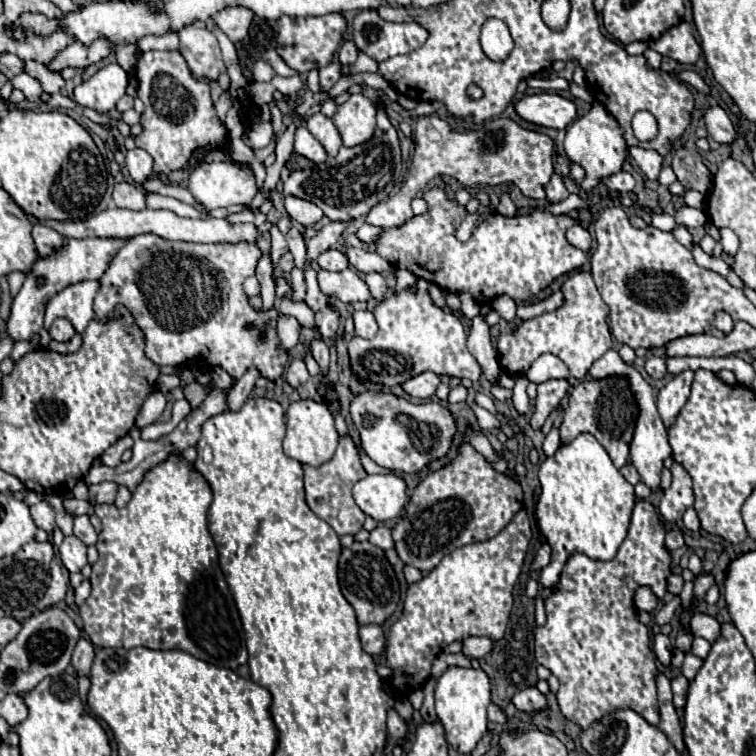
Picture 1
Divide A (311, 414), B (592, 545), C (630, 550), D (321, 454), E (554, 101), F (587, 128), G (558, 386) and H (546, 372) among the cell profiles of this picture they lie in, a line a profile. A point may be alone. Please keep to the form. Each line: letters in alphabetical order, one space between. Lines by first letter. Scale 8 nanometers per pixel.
A D
B
C
E
F
G
H

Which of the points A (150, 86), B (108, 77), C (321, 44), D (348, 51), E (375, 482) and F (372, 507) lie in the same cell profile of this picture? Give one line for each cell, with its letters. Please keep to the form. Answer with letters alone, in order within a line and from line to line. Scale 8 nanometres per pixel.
A
B
C
D
E F

